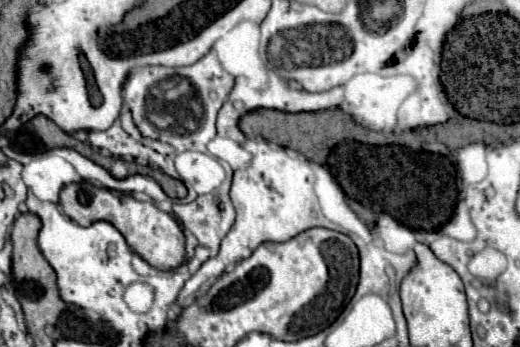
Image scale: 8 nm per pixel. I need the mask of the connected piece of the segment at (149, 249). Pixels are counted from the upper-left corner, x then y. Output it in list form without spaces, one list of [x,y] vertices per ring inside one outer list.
[[[80,181],[80,183],[70,183],[62,189],[60,207],[70,219],[74,219],[82,227],[88,227],[94,221],[112,223],[124,235],[128,247],[156,269],[174,269],[184,261],[184,255],[186,255],[184,231],[178,219],[170,213],[160,211],[152,201],[138,201],[130,195],[122,199],[96,183]]]

